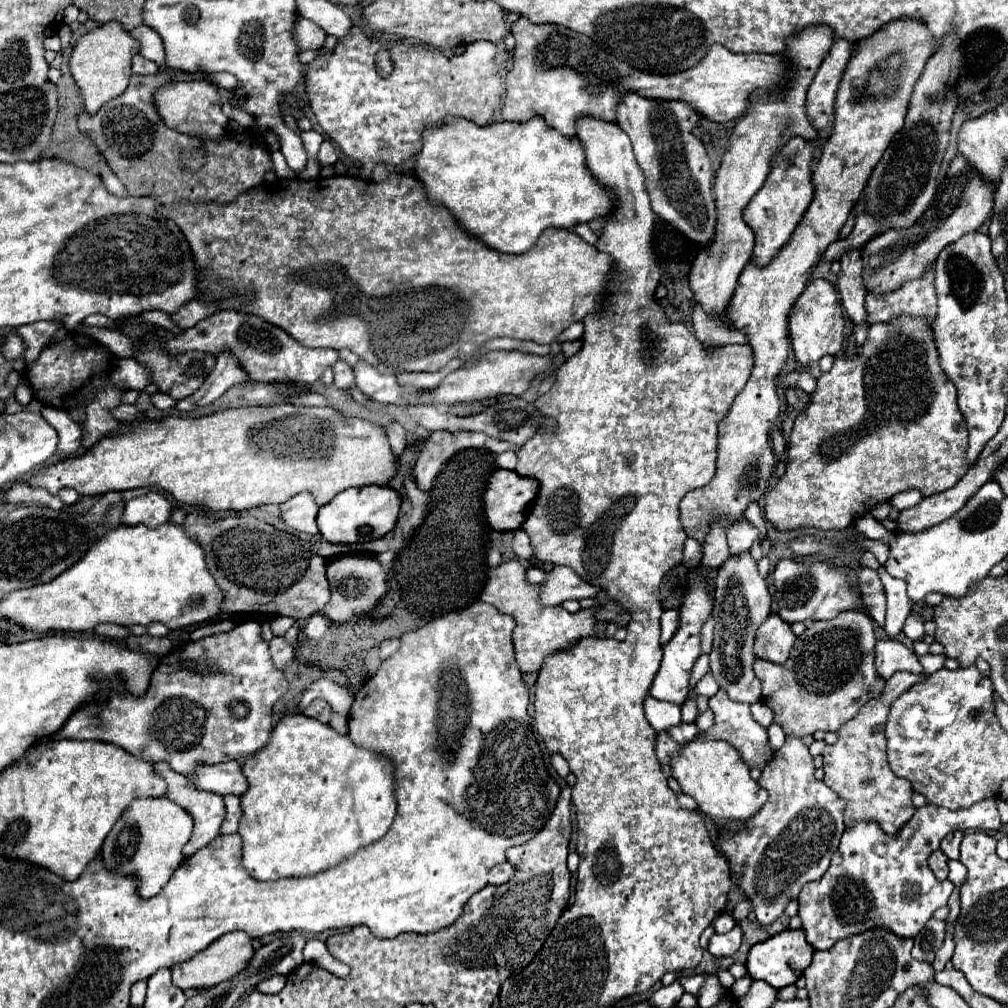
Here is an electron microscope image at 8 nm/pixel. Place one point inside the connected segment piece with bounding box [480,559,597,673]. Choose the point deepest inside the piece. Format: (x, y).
(506, 588)

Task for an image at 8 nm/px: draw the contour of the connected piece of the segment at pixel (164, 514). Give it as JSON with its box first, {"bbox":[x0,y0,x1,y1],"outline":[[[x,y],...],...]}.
{"bbox":[121,493,171,527],"outline":[[[149,493],[149,495],[137,497],[125,505],[121,523],[129,525],[129,527],[135,527],[135,525],[159,527],[169,521],[169,515],[171,515],[169,501],[159,493]]]}

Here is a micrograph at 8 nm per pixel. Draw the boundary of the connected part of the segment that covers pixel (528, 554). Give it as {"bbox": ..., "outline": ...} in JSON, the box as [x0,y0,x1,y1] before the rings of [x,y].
{"bbox":[513,529,533,561],"outline":[[[517,529],[515,531],[515,539],[513,539],[513,553],[523,559],[523,561],[529,561],[533,557],[533,547],[529,543],[529,537],[525,535],[525,531]]]}

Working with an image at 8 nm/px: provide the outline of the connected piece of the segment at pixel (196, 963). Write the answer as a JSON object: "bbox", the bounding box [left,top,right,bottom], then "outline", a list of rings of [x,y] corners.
{"bbox":[173,931,255,989],"outline":[[[231,931],[221,935],[219,939],[215,939],[205,951],[195,953],[189,961],[173,965],[173,983],[181,989],[207,989],[213,987],[221,981],[231,979],[233,975],[245,971],[253,959],[255,947],[253,947],[253,939],[245,933],[245,931]]]}

